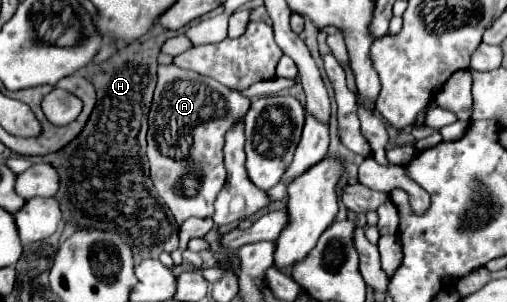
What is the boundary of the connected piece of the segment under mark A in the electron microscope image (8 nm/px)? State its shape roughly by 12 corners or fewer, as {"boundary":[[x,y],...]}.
{"boundary":[[159,66],[151,180],[177,224],[213,216],[251,100]]}

